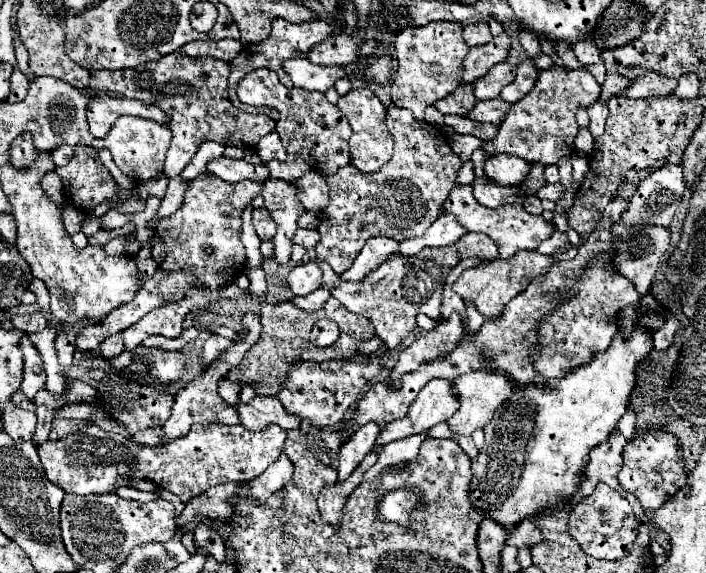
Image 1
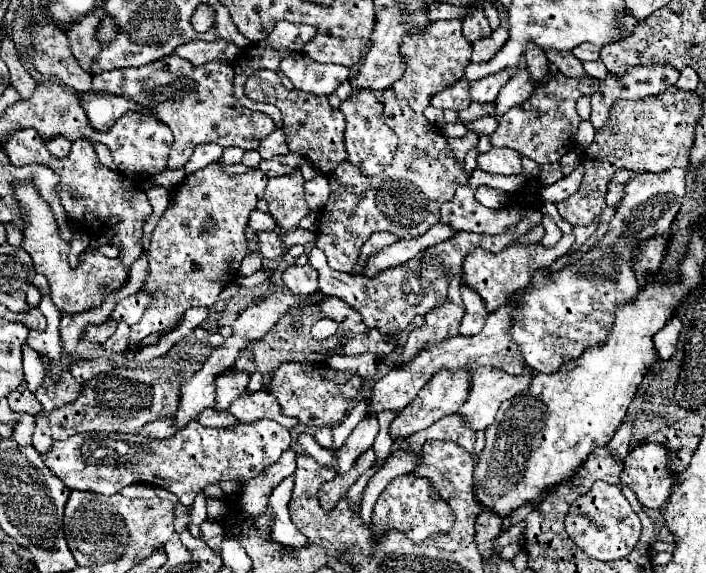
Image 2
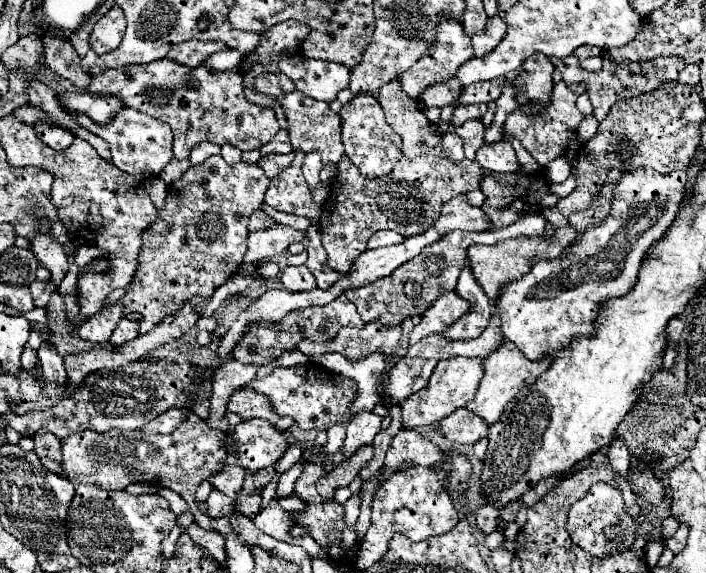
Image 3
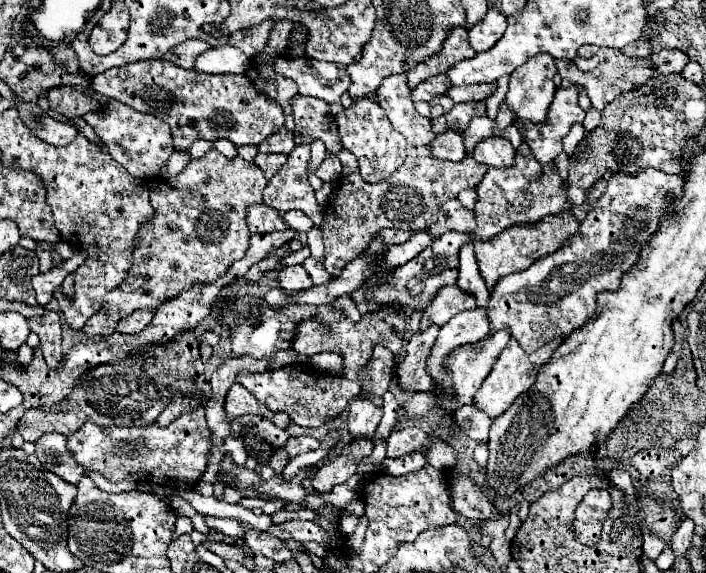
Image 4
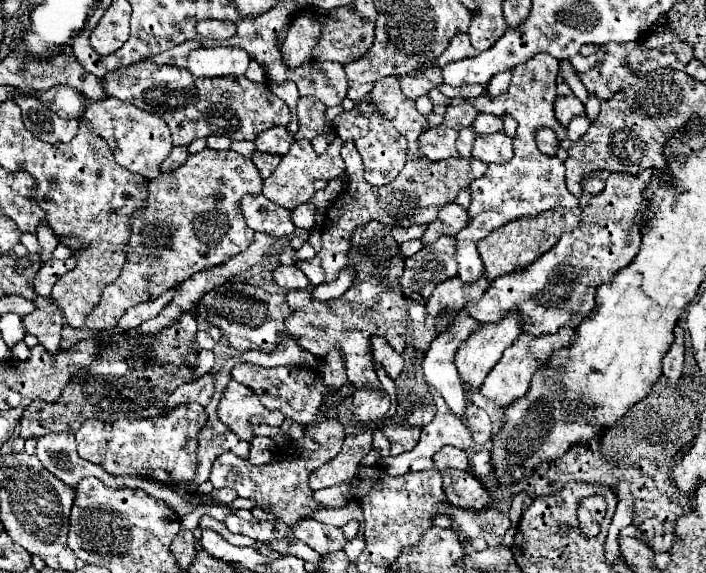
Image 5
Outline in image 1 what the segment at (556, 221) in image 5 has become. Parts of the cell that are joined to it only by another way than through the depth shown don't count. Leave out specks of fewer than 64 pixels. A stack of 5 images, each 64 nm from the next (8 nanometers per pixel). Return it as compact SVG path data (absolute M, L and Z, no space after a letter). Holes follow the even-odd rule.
M522 250L510 258L484 260L478 266L466 268L452 288L464 300L472 300L476 304L476 308L480 308L480 314L484 314L484 318L496 318L496 316L500 316L502 308L514 296L518 296L522 290L526 290L526 286L532 282L534 276L548 272L548 268L556 262L556 256L562 252L564 250L558 250L556 254L538 254L536 250Z

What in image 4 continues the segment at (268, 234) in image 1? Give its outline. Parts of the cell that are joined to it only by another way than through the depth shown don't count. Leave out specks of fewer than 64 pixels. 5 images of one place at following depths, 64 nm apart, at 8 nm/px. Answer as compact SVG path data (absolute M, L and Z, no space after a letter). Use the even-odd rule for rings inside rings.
M264 202L252 204L248 208L246 222L248 222L250 232L258 232L258 234L268 234L268 232L276 232L276 230L288 230L288 224L280 216L280 212L276 208L270 208Z

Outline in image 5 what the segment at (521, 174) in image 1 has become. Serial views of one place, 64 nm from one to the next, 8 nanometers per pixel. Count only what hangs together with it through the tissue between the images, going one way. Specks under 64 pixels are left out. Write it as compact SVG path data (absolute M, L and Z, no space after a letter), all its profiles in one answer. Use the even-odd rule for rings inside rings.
M504 132L496 134L478 134L472 146L472 156L490 164L490 162L508 162L512 158L512 138Z

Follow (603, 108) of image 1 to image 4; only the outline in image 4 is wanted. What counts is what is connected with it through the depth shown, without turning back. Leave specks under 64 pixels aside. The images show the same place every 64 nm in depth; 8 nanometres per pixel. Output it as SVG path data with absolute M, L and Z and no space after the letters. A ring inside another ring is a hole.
M600 48L598 50L598 58L600 58L600 64L598 68L590 70L590 72L580 72L572 60L558 60L556 66L558 66L558 72L562 76L564 82L578 82L578 84L584 84L590 100L592 100L592 106L602 110L608 102L612 102L616 96L620 96L622 92L628 92L632 88L640 88L644 86L644 82L648 78L654 78L658 74L670 74L670 72L682 72L684 66L688 64L688 54L678 50L678 48L668 48L668 50L660 50L648 58L632 58L628 54L624 54L622 50L618 48Z

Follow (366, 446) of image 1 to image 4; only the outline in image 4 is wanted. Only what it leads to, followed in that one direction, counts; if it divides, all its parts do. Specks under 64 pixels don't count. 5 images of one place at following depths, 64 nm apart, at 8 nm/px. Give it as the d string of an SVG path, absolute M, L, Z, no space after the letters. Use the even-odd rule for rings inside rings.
M356 396L350 402L350 414L348 414L348 428L352 434L352 440L356 438L372 438L382 418L382 408L370 402L368 398Z

